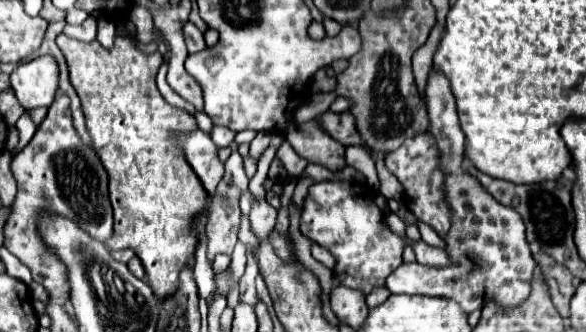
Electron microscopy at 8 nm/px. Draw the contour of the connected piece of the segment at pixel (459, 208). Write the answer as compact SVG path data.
M435 65L431 67L427 77L425 101L431 119L429 131L435 135L439 151L443 153L441 167L447 175L447 199L453 209L453 227L445 237L447 253L453 257L453 265L449 265L449 269L433 269L419 263L401 263L397 271L387 277L387 289L391 293L453 297L455 301L459 301L465 313L483 307L489 299L495 299L505 307L515 307L525 301L525 295L529 295L531 277L537 265L525 241L525 225L515 209L497 203L479 185L477 179L463 171L461 161L465 151L465 135L459 127L449 81Z

